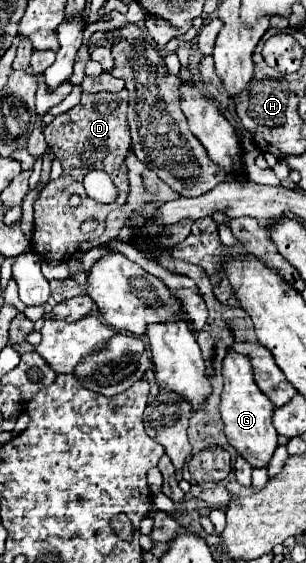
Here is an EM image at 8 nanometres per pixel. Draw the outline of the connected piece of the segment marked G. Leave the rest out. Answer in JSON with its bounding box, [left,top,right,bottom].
[220,348,278,468]

